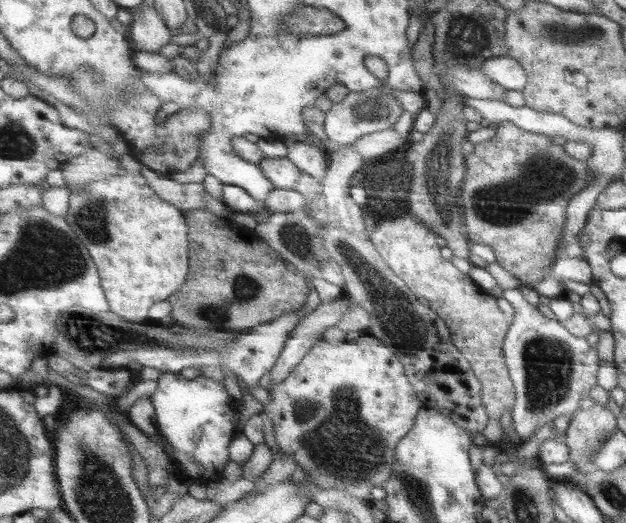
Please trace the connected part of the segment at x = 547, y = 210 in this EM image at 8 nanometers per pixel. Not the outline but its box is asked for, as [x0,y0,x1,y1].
[462,121,592,289]

